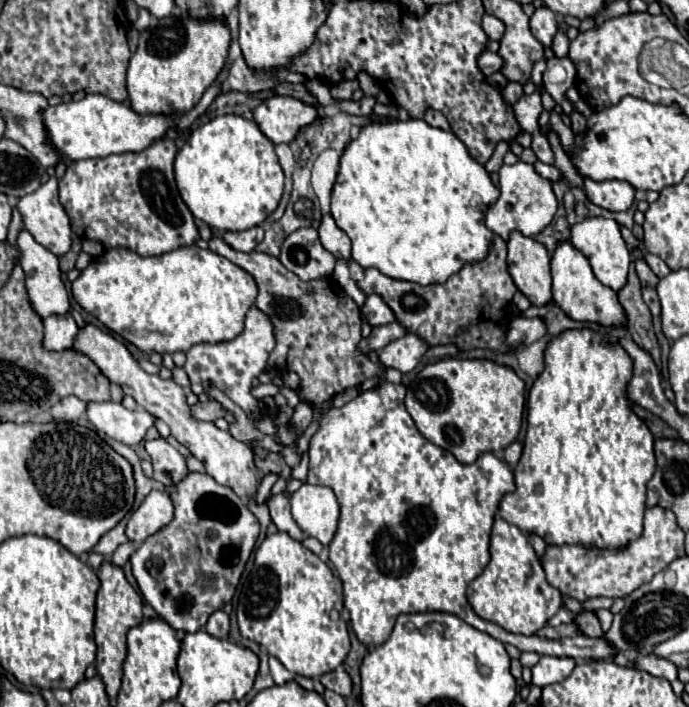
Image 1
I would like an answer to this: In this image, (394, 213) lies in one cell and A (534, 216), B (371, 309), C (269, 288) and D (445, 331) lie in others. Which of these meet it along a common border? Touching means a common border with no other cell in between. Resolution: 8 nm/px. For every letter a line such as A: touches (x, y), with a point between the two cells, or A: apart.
A: touches (485, 223)
B: apart
C: apart
D: touches (433, 283)

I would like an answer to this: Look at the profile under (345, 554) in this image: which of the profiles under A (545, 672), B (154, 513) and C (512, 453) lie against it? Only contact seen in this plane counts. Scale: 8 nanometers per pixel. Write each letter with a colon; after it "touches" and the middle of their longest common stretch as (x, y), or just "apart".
A: touches (560, 657)
B: apart
C: touches (507, 464)

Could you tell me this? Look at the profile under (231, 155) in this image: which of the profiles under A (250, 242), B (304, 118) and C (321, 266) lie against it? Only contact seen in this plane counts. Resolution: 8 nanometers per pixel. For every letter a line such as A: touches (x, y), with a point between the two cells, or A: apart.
A: touches (242, 229)
B: touches (263, 133)
C: apart

